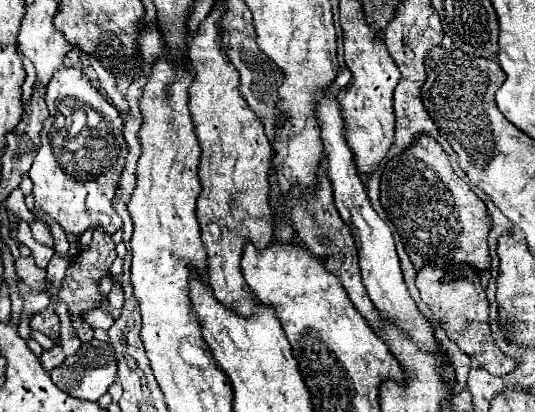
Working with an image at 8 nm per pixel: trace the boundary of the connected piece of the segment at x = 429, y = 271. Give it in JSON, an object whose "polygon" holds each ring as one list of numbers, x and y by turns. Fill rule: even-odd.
{"polygon":[[446,264,446,266,424,266,418,276,416,276,416,288,420,290,420,298,430,306,430,310,434,312,434,318,440,322,440,326,446,330,448,338,452,342,456,342,460,346,462,352,466,352,468,356,476,356,480,366,486,368,490,374,494,376,504,376,508,372,512,372,514,368,518,368,518,360,506,356,504,352,500,352,492,330,490,330,490,302,486,298,486,288,482,286,482,276,480,272,470,266,470,264]]}

